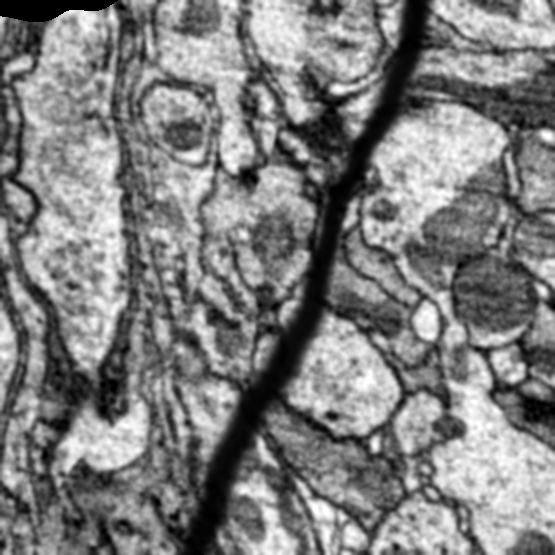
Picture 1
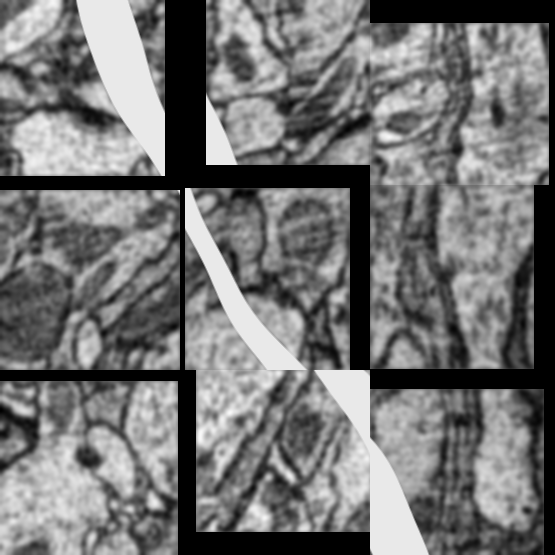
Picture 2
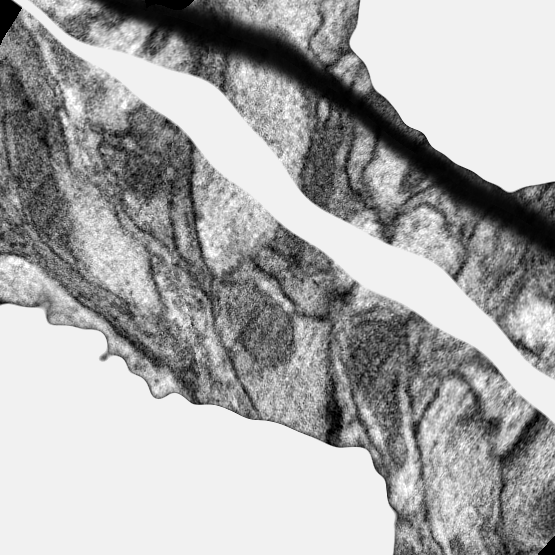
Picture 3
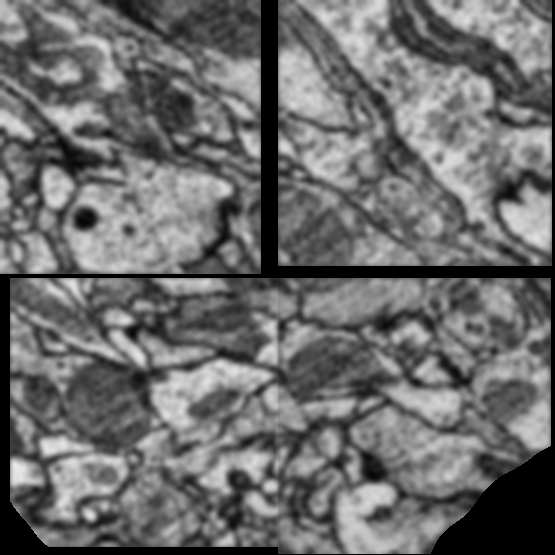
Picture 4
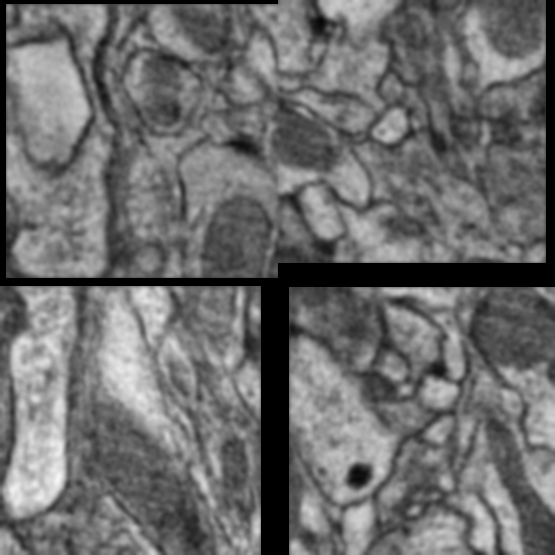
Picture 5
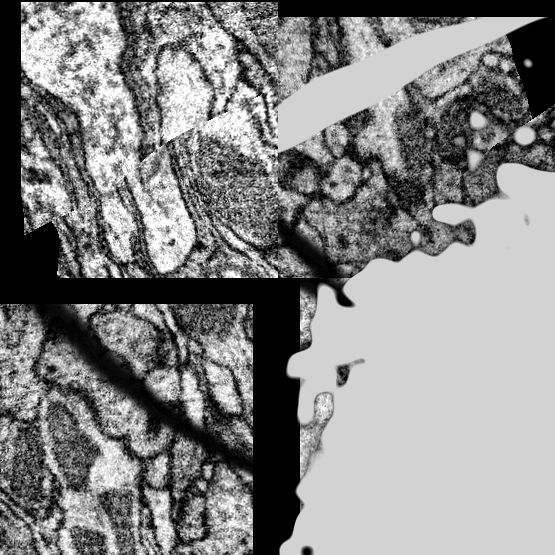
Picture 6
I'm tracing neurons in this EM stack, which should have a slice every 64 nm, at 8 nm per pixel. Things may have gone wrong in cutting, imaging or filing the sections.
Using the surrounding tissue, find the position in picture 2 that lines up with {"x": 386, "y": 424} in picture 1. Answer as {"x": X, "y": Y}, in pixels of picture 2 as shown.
{"x": 137, "y": 466}

